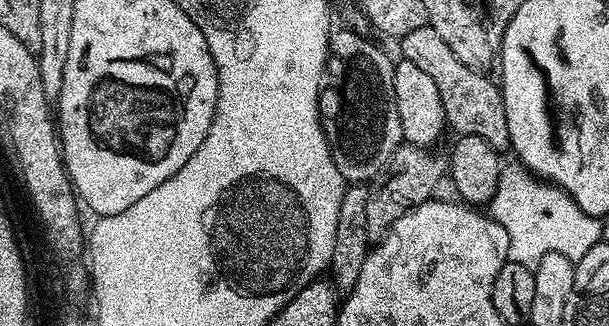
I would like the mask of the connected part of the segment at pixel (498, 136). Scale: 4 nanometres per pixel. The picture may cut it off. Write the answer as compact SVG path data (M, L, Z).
M429 23L420 26L420 30L412 30L401 36L400 44L401 59L420 66L420 70L424 70L424 74L431 76L432 82L436 82L436 90L440 90L440 102L444 102L446 123L451 129L455 128L458 136L484 138L484 142L499 150L510 148L502 89L495 81L493 84L489 80L491 77L487 73L464 66L464 62L460 62L456 54L452 54L448 42L440 39L440 34L436 34L436 30L432 30Z

